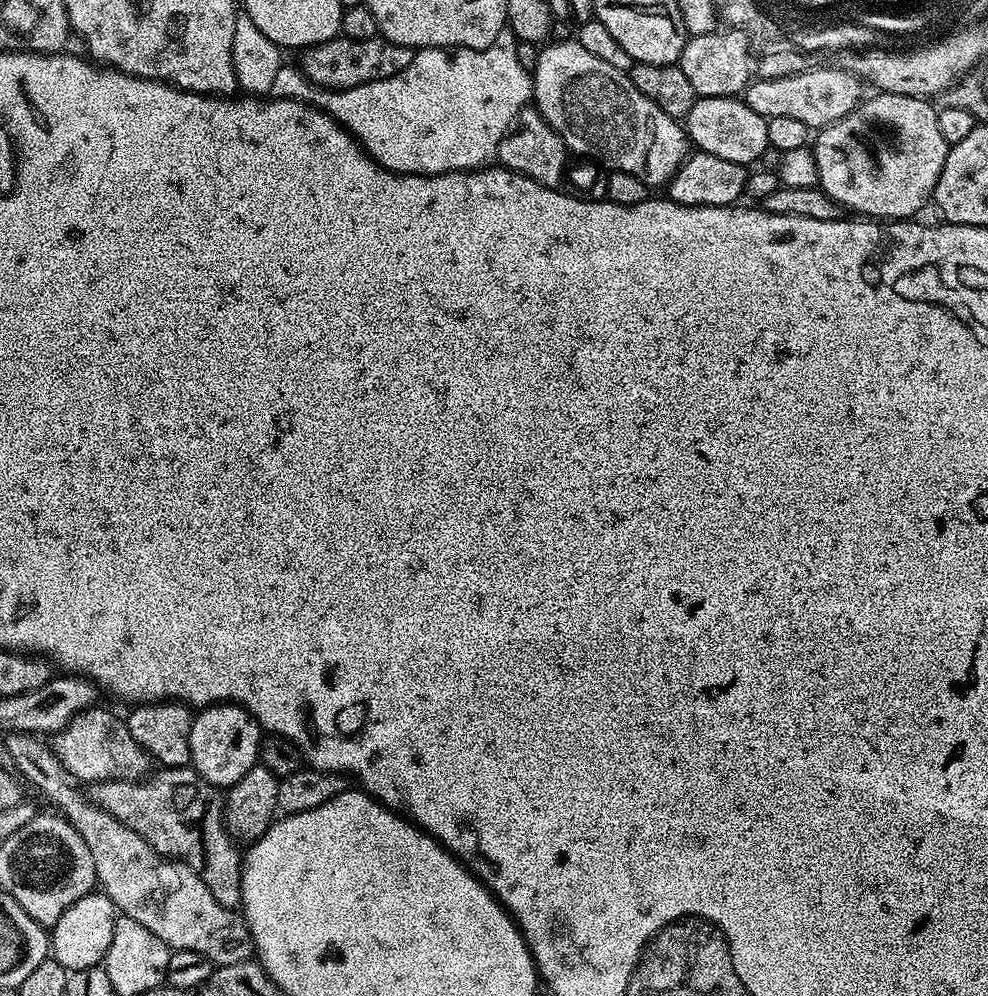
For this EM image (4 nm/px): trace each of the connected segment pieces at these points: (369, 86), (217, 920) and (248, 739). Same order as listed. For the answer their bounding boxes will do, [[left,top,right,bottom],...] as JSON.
[[271,38,533,176],[4,733,253,967],[189,704,262,790]]

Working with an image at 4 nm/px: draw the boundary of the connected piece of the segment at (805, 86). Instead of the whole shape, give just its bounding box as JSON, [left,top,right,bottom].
[742,67,861,130]

